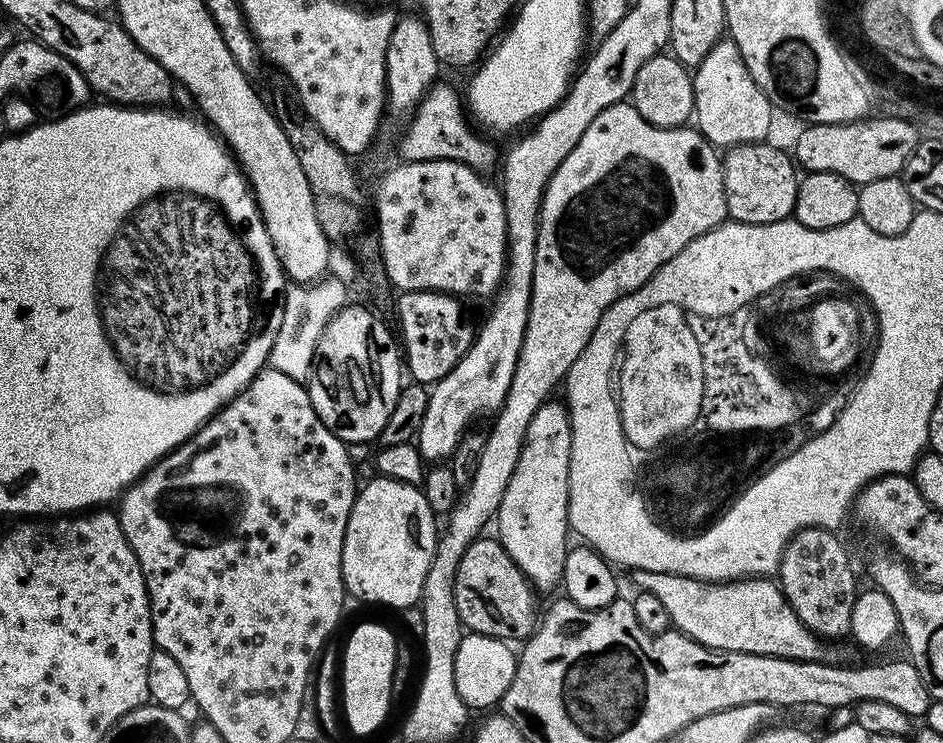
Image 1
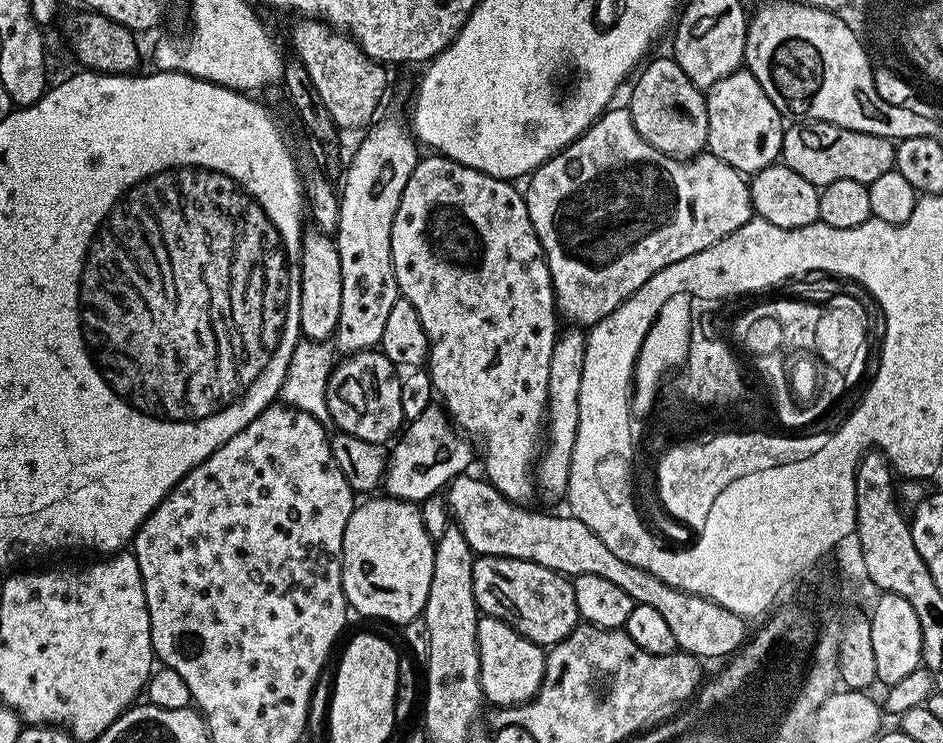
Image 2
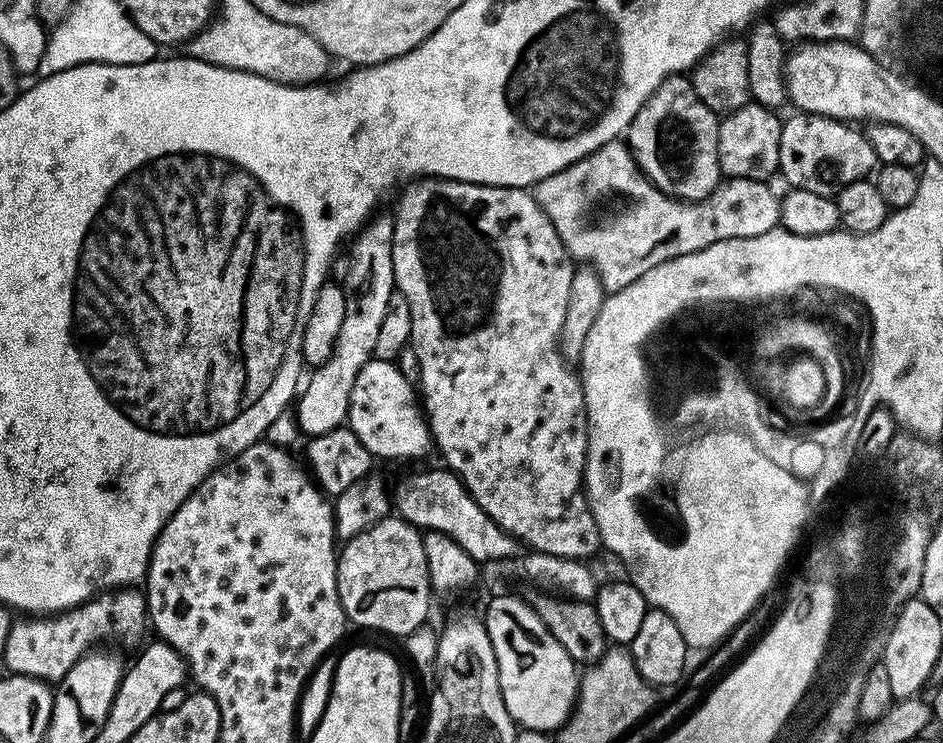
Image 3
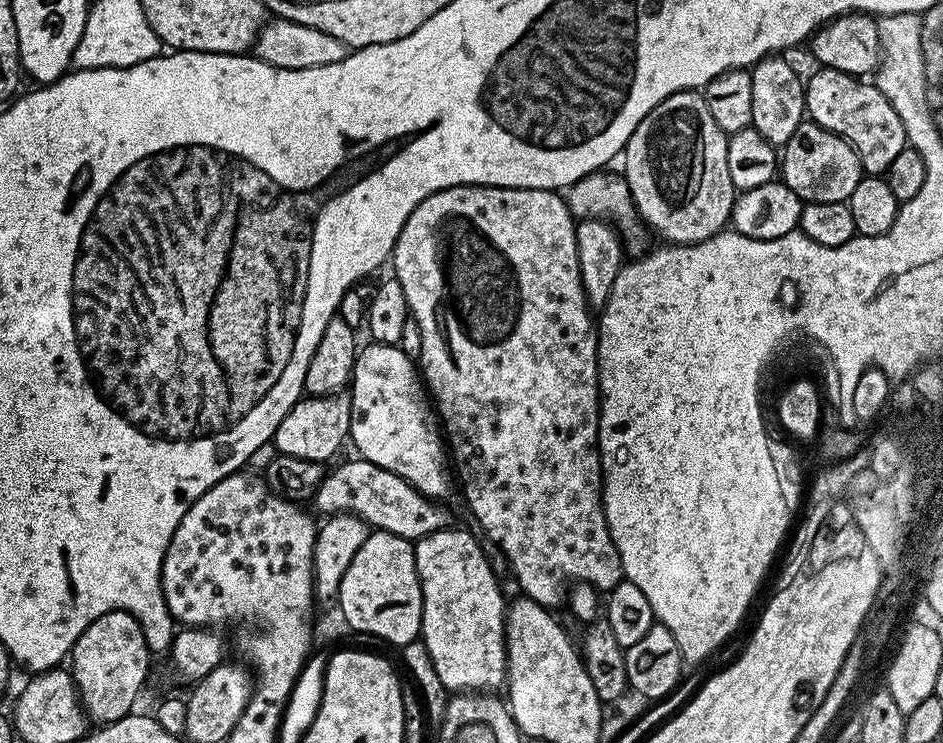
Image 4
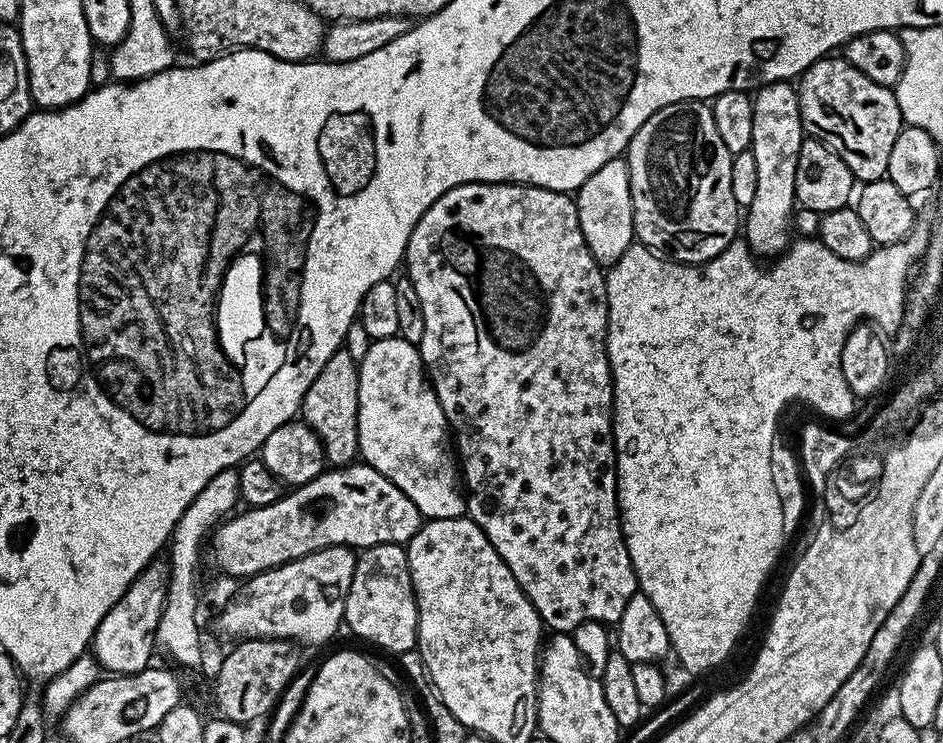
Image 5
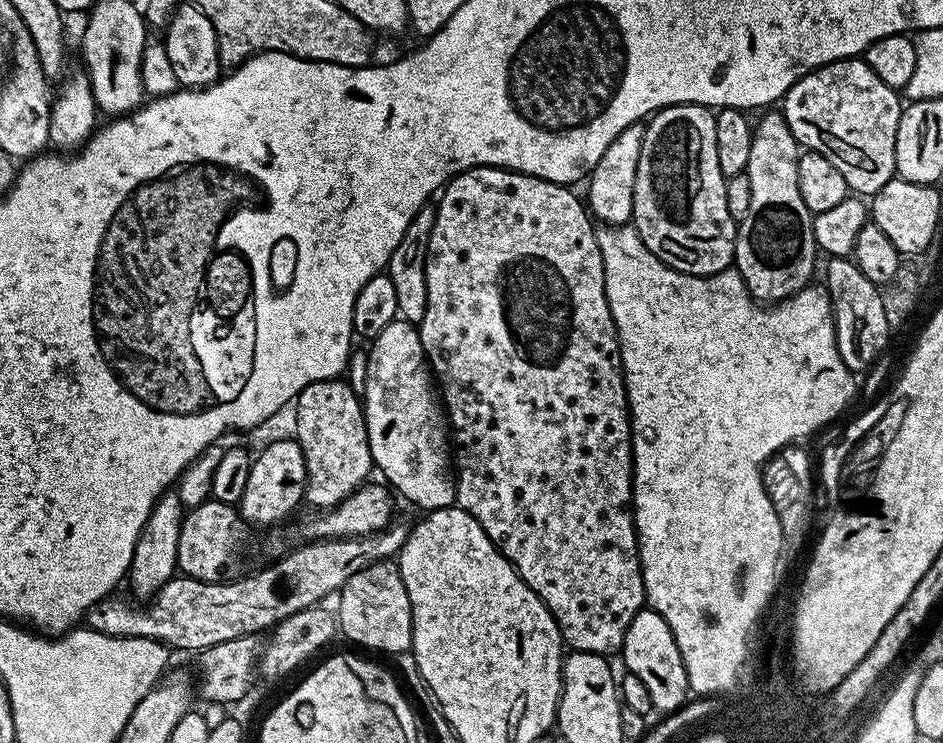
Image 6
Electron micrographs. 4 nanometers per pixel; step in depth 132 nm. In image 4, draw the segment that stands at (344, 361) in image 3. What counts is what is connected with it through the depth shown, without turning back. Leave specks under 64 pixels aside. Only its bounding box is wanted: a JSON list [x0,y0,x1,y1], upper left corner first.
[274,391,352,460]

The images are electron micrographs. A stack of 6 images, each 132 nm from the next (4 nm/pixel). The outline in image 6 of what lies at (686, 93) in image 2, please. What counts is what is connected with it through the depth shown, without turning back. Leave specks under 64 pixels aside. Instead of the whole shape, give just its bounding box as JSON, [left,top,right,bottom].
[632,104,738,276]

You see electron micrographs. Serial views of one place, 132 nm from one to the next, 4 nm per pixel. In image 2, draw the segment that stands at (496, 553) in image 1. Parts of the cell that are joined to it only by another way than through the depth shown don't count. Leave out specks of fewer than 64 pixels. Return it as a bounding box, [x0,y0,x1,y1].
[474,556,581,646]

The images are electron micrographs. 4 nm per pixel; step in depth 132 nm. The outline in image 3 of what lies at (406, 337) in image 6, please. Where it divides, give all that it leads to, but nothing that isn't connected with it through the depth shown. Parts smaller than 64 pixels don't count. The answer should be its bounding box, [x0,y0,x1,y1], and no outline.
[347,359,433,460]

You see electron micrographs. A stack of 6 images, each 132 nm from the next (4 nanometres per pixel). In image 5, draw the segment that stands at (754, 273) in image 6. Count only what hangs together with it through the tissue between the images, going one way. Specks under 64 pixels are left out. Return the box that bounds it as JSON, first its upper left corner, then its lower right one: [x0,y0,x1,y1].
[742,80,806,258]

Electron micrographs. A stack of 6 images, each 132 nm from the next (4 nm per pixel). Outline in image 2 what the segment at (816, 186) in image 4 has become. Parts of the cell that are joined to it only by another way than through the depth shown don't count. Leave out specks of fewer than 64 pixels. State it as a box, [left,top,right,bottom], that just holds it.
[780,120,896,188]

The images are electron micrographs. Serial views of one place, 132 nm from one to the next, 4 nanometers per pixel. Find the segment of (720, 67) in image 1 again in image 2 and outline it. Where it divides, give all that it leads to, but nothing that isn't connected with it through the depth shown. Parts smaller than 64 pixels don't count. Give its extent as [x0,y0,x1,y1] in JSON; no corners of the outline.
[704,70,786,174]

